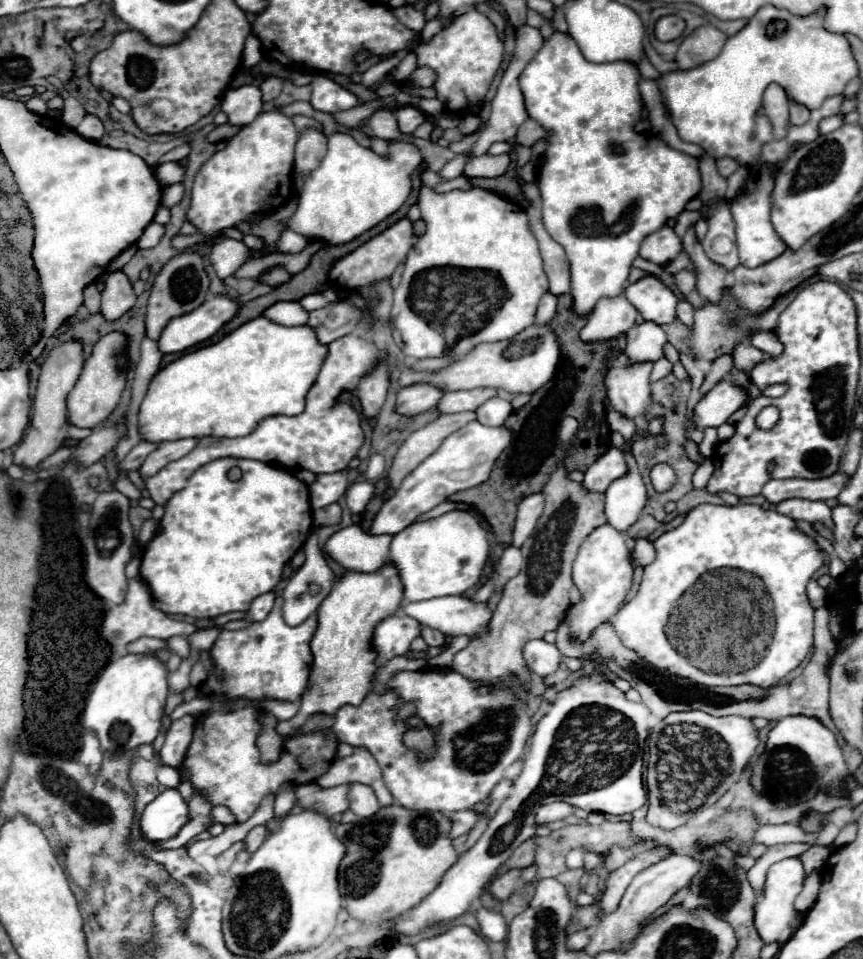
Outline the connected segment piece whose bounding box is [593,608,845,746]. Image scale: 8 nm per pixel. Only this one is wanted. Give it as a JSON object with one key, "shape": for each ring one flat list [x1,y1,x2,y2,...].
{"shape":[[817,608,815,610,815,634,823,634,823,636,815,636,815,652,809,660,809,664,805,666,805,670,801,672,801,676,793,678,787,684,777,684,771,688,757,688,753,684,741,684,741,686,699,686,693,684,691,680,683,680,677,678,669,672,657,670,653,666,649,666,645,660,641,660,633,650,627,650,619,636,613,630,611,620,603,622,595,632,595,640,597,640,597,658,609,666,609,672,617,674,619,678,627,680,631,684,631,688,635,688,645,706,657,716,657,718,665,718,671,712,679,712,679,710,703,710,711,716,743,716,743,718,767,718,771,722,777,722,785,716,791,714,805,714,805,716,815,716,819,718,827,728,831,728,837,738,839,744,845,746,841,734,837,732,833,720,829,718,829,664,833,660,833,652,837,650,837,644,829,632,829,610,827,608]]}

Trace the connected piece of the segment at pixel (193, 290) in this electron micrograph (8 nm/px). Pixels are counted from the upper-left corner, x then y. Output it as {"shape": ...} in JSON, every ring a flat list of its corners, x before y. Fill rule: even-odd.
{"shape":[[189,250,171,258,157,274,155,284,151,288,151,296,147,304,147,338,157,342,169,320,173,320,175,316,183,316,195,310,197,306,201,306,207,296,207,288,209,288,209,278,203,270,201,250]]}

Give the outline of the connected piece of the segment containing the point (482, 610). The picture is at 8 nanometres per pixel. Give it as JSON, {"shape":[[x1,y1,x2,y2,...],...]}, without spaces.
{"shape":[[443,596,417,602,405,602,403,612,425,626,441,630,449,636,469,634,471,638,481,636,491,622,493,612,487,602,477,604,463,596]]}

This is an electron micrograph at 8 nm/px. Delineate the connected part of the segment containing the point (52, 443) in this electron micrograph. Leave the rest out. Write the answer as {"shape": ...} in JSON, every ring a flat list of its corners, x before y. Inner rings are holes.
{"shape":[[67,340,67,342,59,344,57,348,49,350,49,354,41,366,41,376,39,376,39,384,37,384,37,392,35,392,35,400,33,400,29,430,27,430,25,438,15,448,15,464,33,468,43,458,47,458,57,448,61,448,67,438,83,440,85,436,89,436,93,432,91,428,77,428,77,426,67,422,65,400,67,400,67,394,73,390,73,384,77,382,77,378,81,374,83,362,85,362,83,344,79,340]]}

